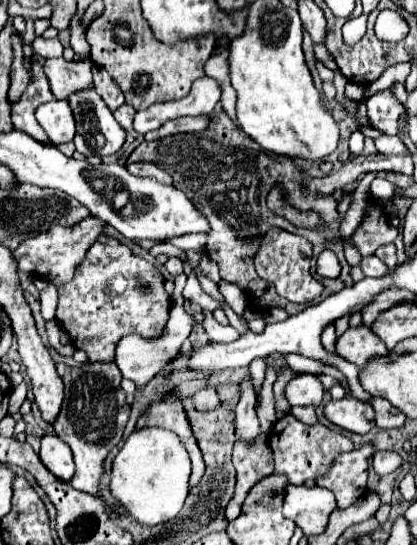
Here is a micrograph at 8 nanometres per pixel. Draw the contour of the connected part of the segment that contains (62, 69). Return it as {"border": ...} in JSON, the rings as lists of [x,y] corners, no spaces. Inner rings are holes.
{"border":[[[64,57],[46,59],[44,63],[50,89],[56,99],[66,99],[68,95],[92,87],[92,61],[66,61]]]}

